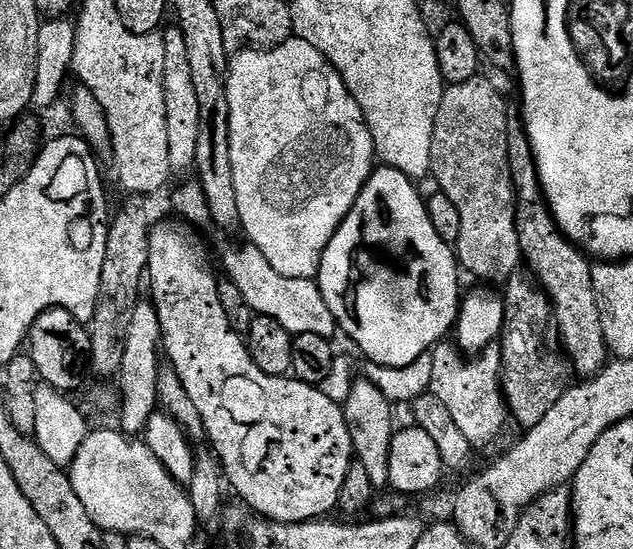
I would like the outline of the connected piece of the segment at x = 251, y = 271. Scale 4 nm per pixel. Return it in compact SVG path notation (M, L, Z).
M250 244L244 245L244 247L244 250L225 251L223 266L227 269L226 277L233 284L237 284L237 288L241 288L245 300L249 300L249 308L253 308L256 315L263 316L268 312L274 312L277 324L281 324L281 328L291 330L293 324L283 313L286 310L299 310L299 323L293 326L295 334L313 332L313 336L331 338L336 333L335 317L333 312L329 312L329 308L321 296L318 281L310 278L281 276L277 272L277 268L273 268L273 264L269 264L269 260L265 260L265 256L258 248Z

